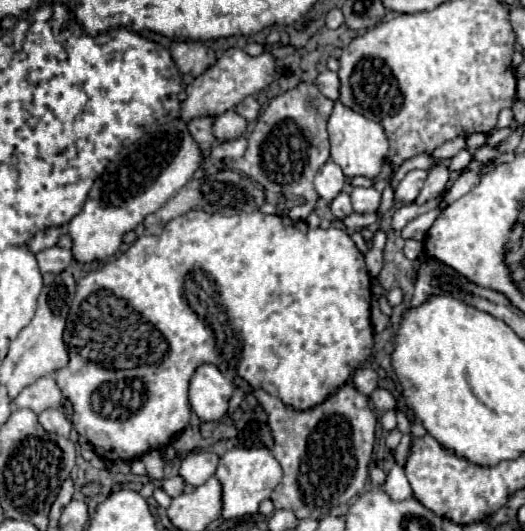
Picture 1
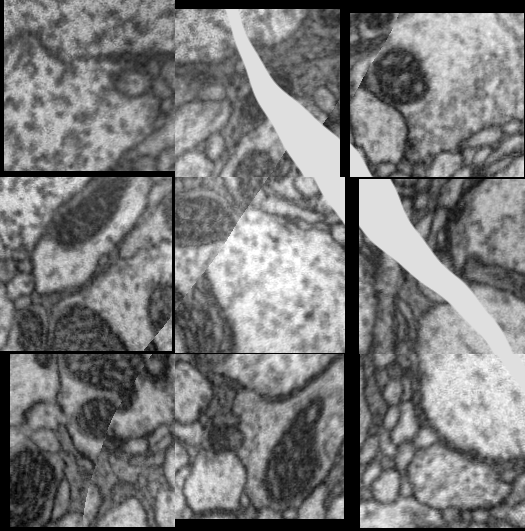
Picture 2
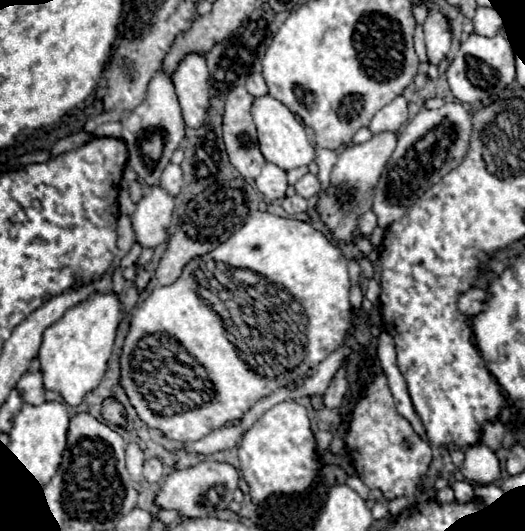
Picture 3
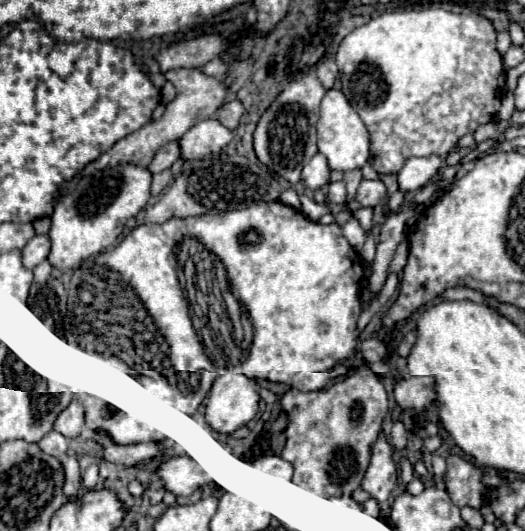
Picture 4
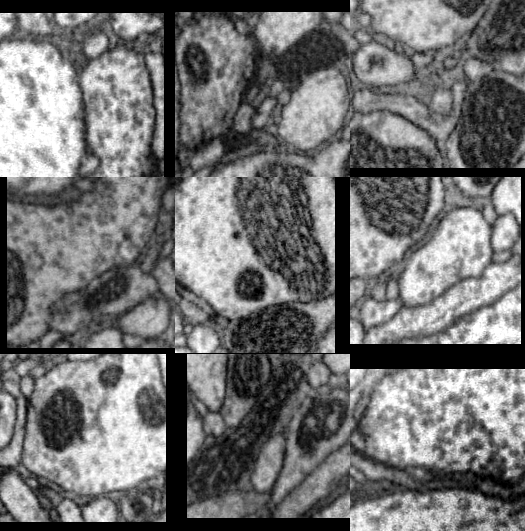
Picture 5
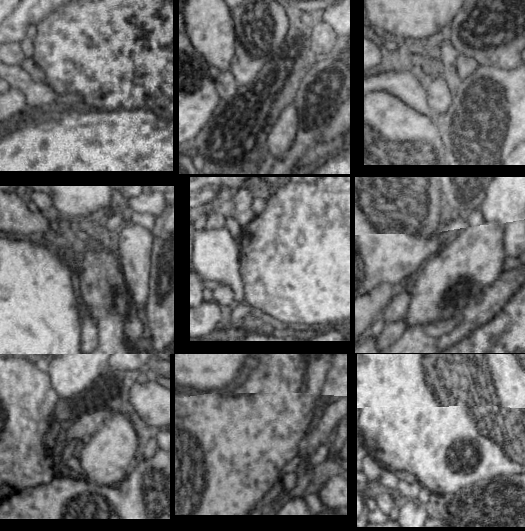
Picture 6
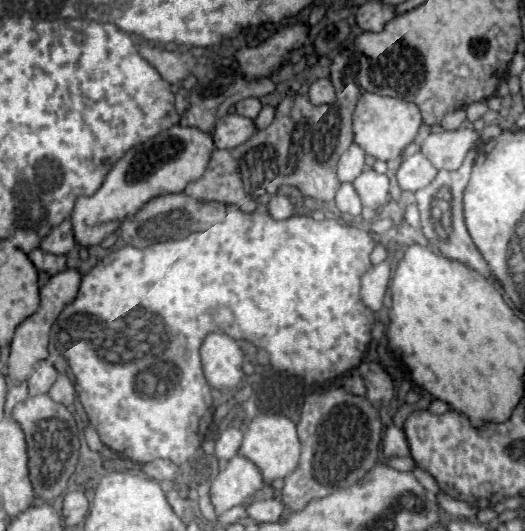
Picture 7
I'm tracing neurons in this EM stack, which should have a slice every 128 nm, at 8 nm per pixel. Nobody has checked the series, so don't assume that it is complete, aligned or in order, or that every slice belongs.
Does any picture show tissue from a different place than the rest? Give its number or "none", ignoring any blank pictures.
none

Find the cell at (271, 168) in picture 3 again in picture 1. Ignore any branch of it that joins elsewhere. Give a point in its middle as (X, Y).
(330, 180)

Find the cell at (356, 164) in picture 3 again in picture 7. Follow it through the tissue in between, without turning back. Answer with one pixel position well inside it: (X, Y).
(372, 188)

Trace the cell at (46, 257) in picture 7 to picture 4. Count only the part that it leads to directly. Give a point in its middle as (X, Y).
(36, 251)

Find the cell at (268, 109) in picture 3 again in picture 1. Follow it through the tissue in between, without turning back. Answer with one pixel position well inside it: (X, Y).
(359, 145)

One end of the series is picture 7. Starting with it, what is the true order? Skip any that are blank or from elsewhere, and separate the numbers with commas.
7, 1, 2, 4, 6, 5, 3

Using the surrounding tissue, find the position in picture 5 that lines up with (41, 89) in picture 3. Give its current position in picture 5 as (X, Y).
(404, 526)

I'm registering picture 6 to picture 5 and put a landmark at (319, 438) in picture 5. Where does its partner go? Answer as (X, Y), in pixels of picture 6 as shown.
(332, 91)

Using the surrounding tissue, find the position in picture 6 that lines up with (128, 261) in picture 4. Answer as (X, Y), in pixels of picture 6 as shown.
(409, 245)

